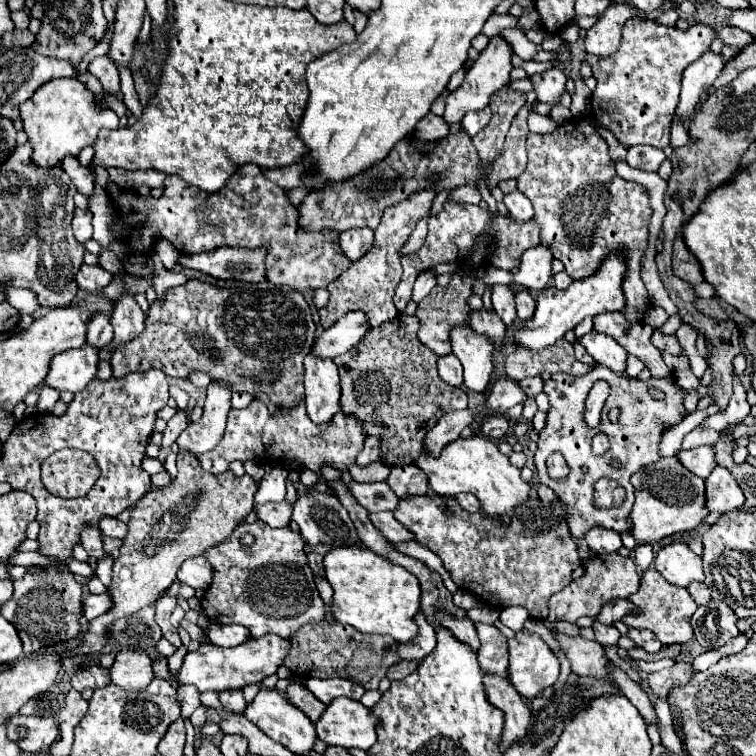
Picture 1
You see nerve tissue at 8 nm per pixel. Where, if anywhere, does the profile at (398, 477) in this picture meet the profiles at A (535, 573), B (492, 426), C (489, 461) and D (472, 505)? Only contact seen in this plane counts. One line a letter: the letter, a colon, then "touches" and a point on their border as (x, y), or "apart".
A: touches (415, 495)
B: apart
C: touches (425, 475)
D: apart

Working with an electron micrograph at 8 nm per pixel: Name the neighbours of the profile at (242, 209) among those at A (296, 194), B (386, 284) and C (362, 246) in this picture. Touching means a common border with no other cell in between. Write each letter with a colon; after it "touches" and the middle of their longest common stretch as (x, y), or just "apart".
A: touches (290, 200)
B: touches (339, 274)
C: touches (342, 249)

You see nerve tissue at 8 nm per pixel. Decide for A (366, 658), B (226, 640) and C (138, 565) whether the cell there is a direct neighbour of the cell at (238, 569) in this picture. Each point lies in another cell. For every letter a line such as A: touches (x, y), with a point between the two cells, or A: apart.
A: touches (304, 625)
B: touches (235, 623)
C: touches (223, 540)

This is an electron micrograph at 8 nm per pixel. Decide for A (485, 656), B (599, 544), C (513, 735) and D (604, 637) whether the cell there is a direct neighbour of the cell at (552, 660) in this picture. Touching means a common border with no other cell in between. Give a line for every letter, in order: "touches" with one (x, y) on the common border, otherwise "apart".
A: touches (508, 657)
B: apart
C: touches (516, 691)
D: apart

